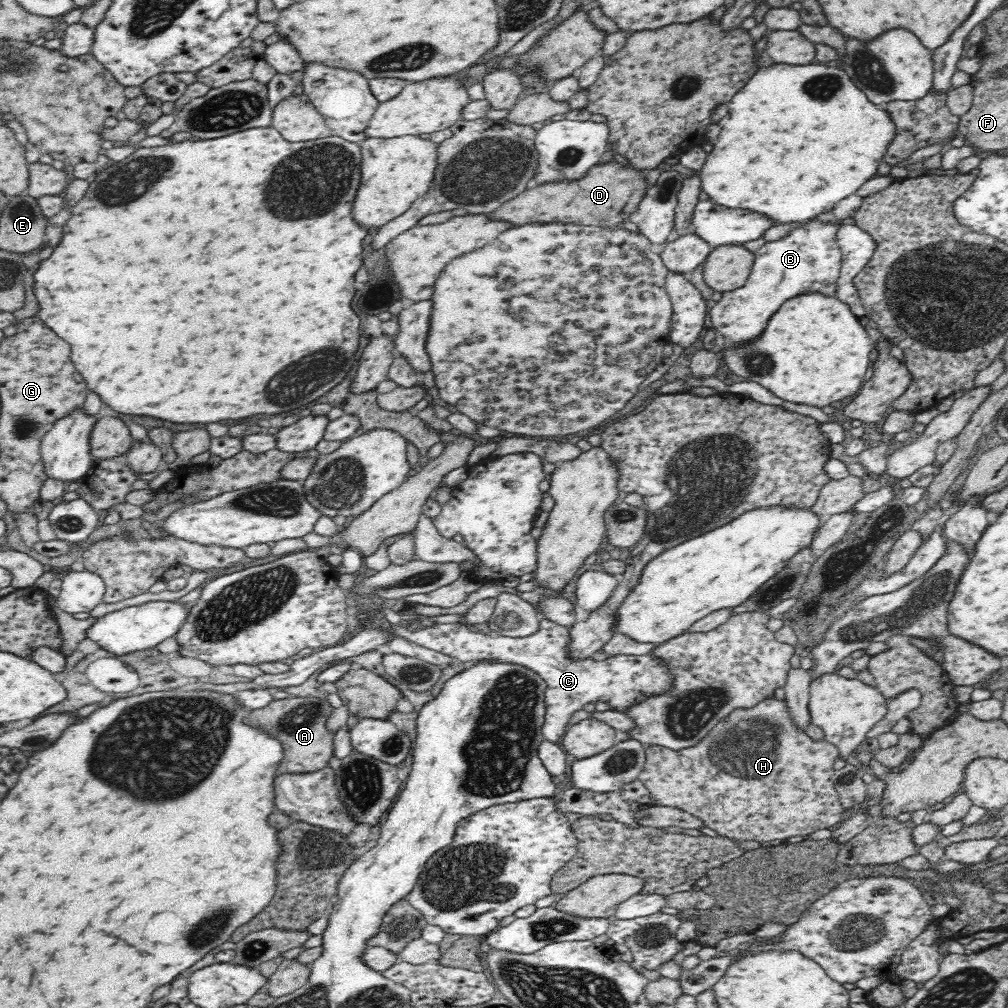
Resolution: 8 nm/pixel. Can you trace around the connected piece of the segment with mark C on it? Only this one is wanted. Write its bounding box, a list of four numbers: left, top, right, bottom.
[392,618,673,743]

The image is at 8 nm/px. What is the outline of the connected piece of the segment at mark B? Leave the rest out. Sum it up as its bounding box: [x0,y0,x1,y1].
[710,219,842,346]

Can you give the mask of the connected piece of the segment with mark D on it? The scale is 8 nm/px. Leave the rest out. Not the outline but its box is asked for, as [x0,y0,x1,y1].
[487,161,650,227]

